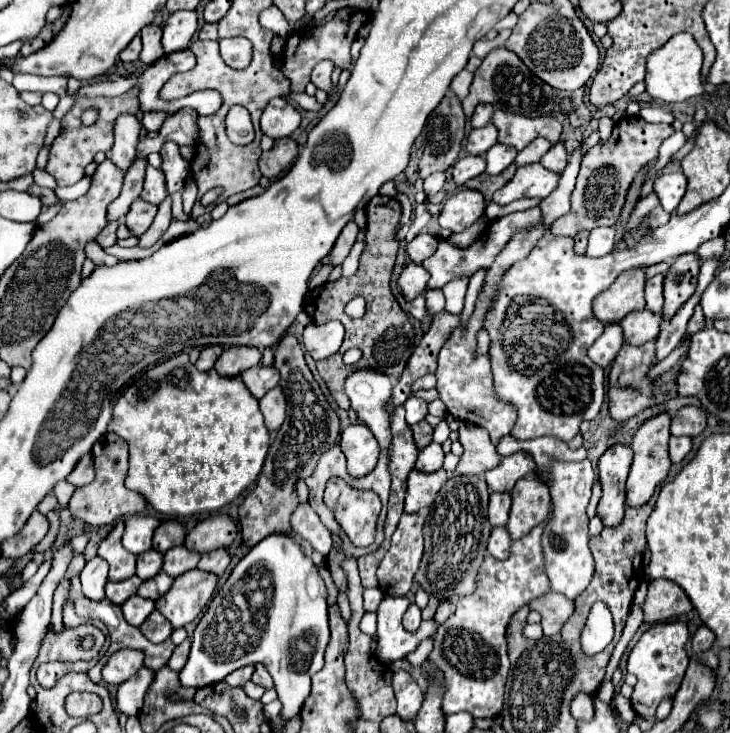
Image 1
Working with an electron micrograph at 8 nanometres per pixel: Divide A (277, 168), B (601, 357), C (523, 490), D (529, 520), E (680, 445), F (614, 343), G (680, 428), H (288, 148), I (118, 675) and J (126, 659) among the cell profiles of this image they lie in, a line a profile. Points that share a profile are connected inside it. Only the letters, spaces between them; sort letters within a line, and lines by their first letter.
A H
B F
C D
E
G
I J

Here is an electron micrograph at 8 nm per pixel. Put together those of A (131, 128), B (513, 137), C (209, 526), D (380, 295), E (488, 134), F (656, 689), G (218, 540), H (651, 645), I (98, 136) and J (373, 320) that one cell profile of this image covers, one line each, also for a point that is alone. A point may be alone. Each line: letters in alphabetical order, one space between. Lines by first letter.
A
B
C G
D J
E
F H
I

